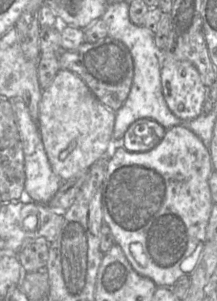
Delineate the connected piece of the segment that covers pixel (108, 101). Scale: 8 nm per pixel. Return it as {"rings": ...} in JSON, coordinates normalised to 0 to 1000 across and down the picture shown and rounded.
{"rings":[[[493,120],[433,143],[387,140],[355,163],[267,179],[276,229],[359,249],[447,329],[535,372],[581,336],[608,286],[618,213],[594,163],[548,133]]]}

